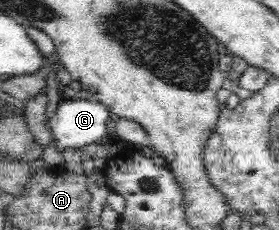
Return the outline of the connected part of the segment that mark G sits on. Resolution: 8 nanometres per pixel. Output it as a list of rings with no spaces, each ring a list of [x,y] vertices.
[[[64,98],[60,103],[58,112],[48,124],[52,130],[52,140],[55,139],[57,148],[75,147],[90,148],[100,138],[106,137],[106,123],[111,119],[111,112],[108,107],[96,99],[83,100],[80,98]]]

